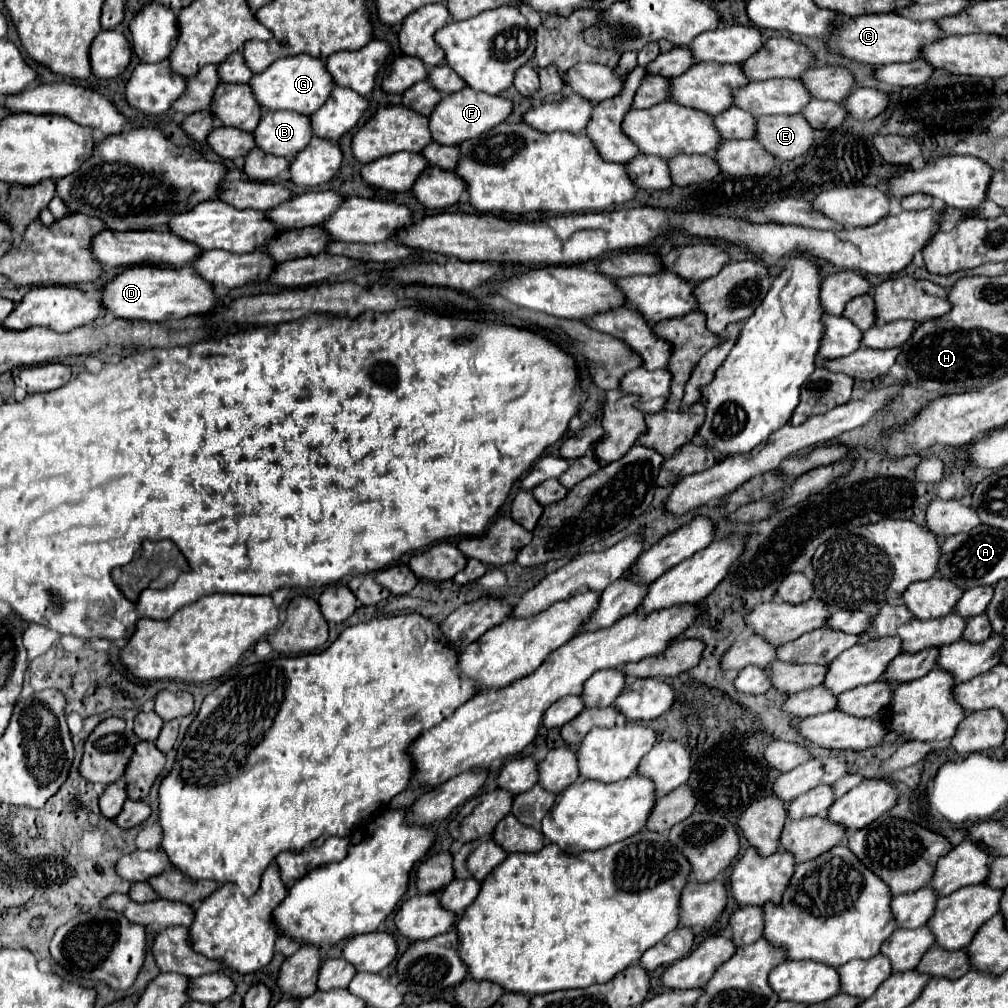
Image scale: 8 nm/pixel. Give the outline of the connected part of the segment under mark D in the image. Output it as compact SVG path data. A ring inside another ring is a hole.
M133 266L111 278L101 290L101 304L107 312L121 320L171 322L195 314L211 312L219 302L211 292L211 284L195 276L191 268L171 270L159 266Z

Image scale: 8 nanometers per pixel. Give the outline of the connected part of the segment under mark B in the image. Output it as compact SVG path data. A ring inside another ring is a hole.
M265 112L259 120L259 126L253 130L255 146L271 156L283 156L291 160L299 150L303 150L311 140L311 124L307 116L299 116L297 112Z

